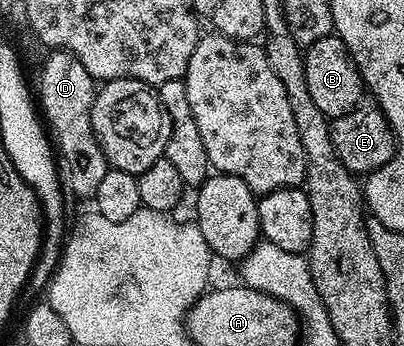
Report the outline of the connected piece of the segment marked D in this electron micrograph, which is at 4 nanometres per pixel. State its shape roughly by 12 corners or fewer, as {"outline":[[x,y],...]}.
{"outline":[[70,52],[41,68],[39,111],[70,197],[110,169],[91,126],[95,81]]}

